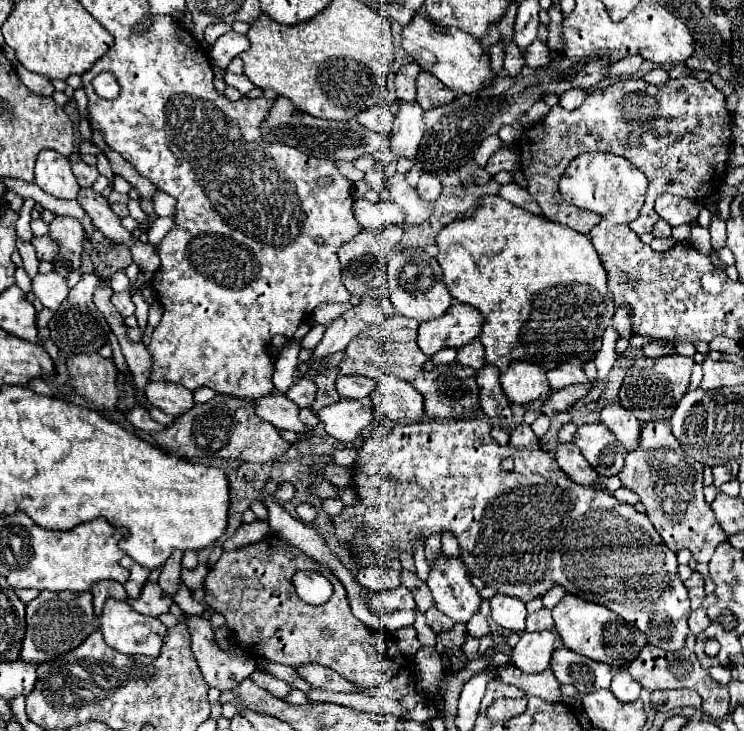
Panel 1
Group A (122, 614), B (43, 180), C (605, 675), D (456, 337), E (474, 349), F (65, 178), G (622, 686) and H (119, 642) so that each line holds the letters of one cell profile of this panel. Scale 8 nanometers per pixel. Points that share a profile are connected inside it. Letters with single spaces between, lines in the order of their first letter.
A H
B F
C
D
E
G

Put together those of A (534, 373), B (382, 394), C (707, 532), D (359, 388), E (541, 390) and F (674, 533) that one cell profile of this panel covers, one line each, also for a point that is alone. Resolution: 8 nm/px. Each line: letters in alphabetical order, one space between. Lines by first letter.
A E
B
C F
D

